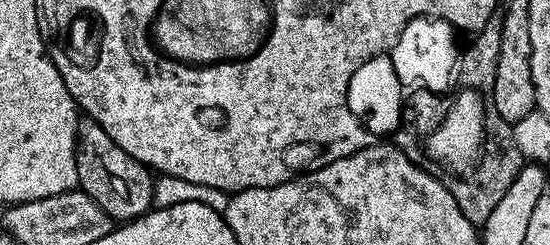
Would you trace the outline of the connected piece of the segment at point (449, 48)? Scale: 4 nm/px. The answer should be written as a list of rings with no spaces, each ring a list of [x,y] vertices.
[[[414,18],[405,26],[397,44],[390,51],[396,76],[403,89],[424,87],[430,91],[445,93],[452,72],[458,66],[457,33],[450,22],[442,18]]]

